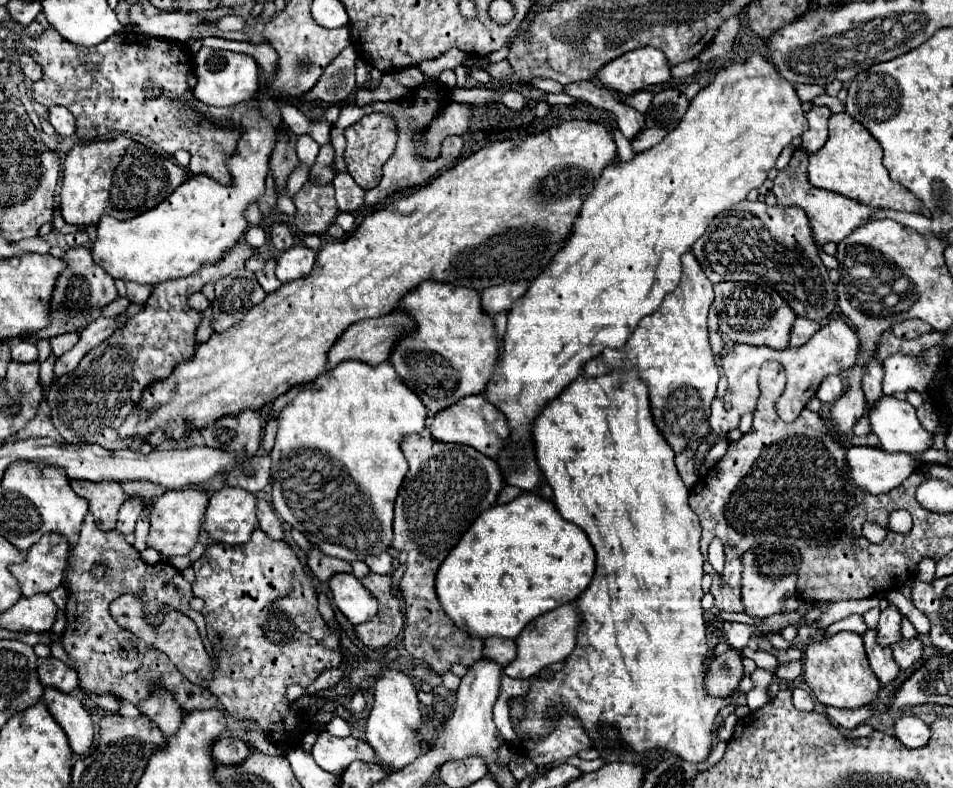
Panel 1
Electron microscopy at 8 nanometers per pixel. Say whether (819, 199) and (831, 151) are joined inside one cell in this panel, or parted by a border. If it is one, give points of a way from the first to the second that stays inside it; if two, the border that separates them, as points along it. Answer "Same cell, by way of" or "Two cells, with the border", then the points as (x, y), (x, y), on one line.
Two cells, with the border (809, 155), (808, 178), (814, 186), (843, 194), (862, 204), (881, 209)

